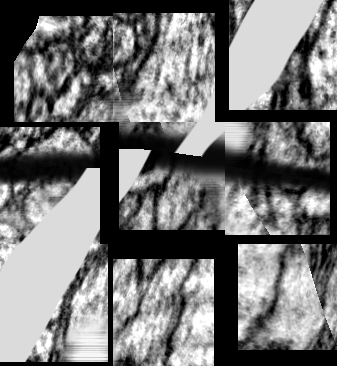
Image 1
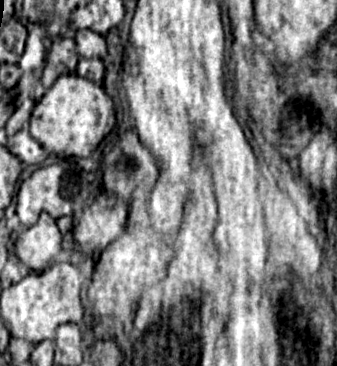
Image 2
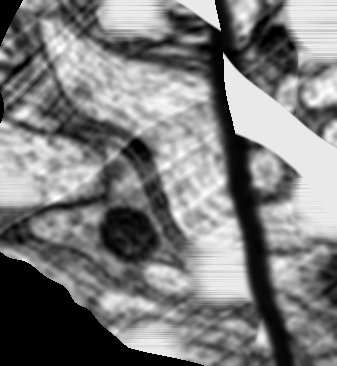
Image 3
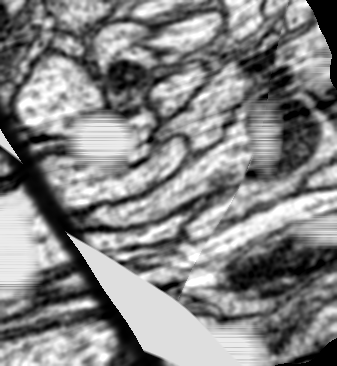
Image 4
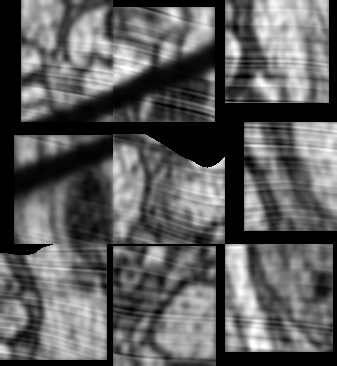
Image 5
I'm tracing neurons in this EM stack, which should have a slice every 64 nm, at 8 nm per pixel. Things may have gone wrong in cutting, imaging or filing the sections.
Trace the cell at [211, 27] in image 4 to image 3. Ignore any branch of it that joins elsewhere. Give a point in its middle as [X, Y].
[334, 83]

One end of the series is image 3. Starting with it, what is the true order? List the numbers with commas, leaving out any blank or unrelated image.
3, 1, 2, 5, 4

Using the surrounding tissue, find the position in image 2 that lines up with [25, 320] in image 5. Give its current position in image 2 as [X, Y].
[119, 13]

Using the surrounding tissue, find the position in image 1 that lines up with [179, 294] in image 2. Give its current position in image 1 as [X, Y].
[140, 337]

